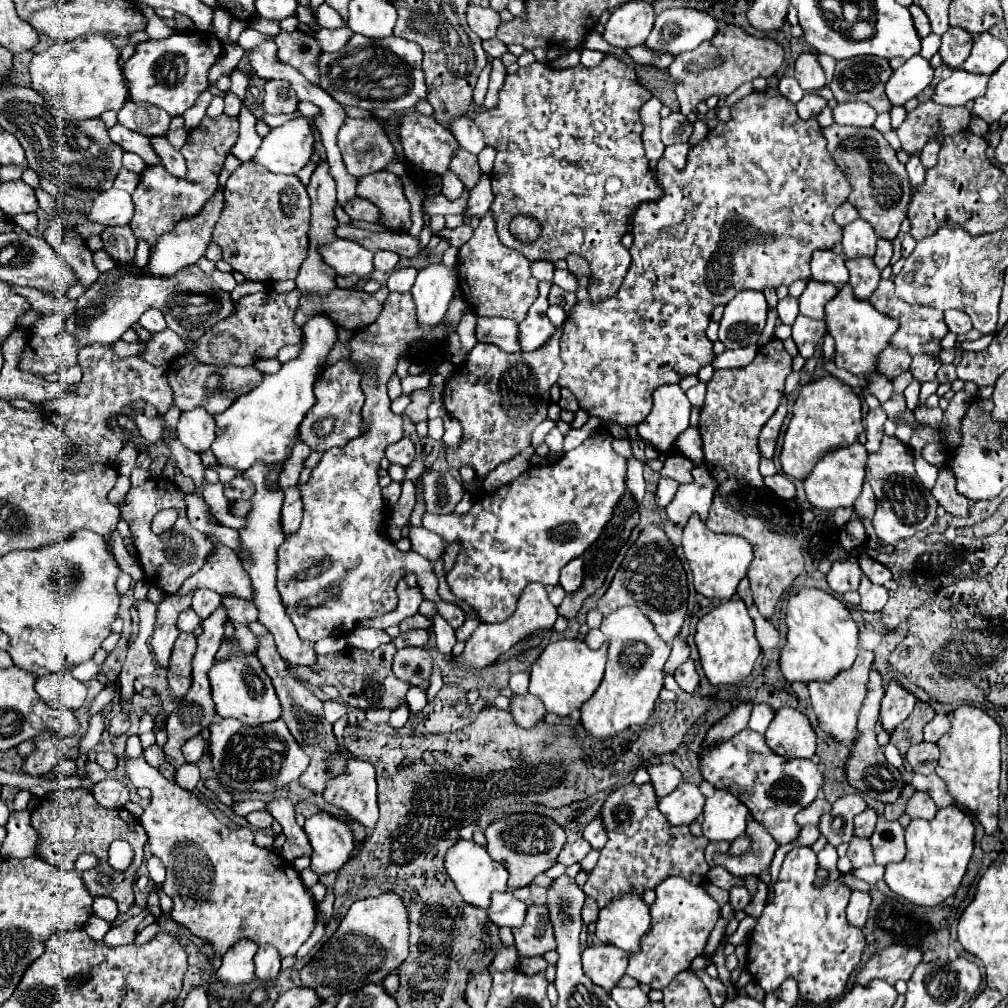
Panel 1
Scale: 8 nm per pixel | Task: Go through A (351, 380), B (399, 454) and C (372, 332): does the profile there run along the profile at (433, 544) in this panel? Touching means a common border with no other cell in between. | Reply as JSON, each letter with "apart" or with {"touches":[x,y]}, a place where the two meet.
{"A":"apart","B":"apart","C":{"touches":[422,556]}}

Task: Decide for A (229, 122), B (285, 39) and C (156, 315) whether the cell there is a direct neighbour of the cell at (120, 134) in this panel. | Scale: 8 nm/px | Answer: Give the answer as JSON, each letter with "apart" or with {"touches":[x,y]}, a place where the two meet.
{"A":{"touches":[154,165]},"B":"apart","C":"apart"}

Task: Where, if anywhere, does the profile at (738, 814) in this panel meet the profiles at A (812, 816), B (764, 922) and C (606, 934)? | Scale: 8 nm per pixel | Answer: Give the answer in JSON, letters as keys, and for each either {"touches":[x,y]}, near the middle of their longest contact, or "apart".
{"A":"apart","B":"apart","C":"apart"}

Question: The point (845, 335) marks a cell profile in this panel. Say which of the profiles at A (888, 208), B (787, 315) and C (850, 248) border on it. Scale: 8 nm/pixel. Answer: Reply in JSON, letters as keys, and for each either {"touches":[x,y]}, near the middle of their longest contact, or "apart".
{"A":"apart","B":"apart","C":"apart"}

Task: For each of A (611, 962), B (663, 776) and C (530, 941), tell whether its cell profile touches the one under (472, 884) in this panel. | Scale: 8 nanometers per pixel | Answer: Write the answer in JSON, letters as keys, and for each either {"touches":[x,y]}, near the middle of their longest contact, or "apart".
{"A":"apart","B":"apart","C":"apart"}

